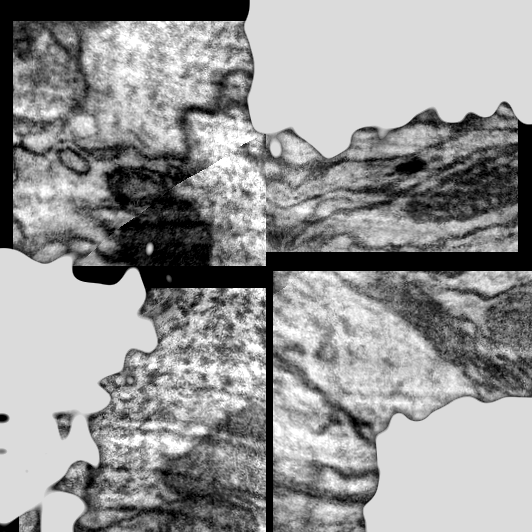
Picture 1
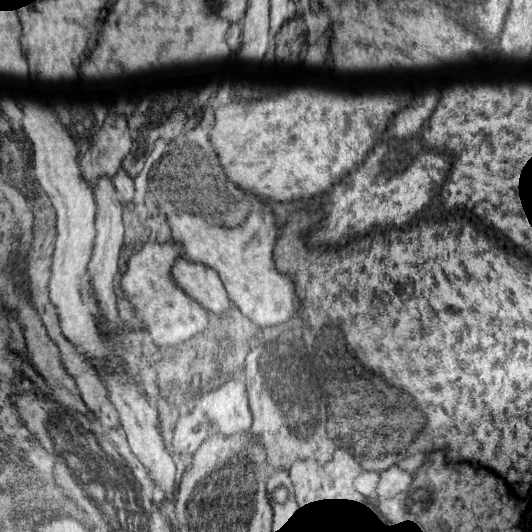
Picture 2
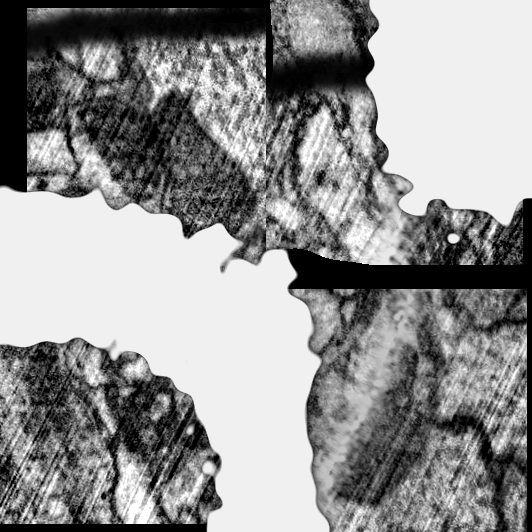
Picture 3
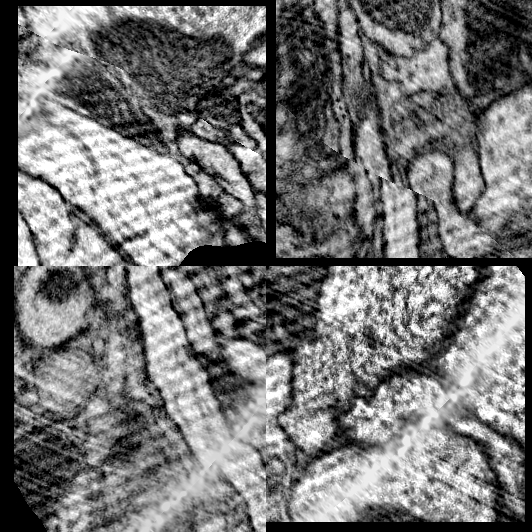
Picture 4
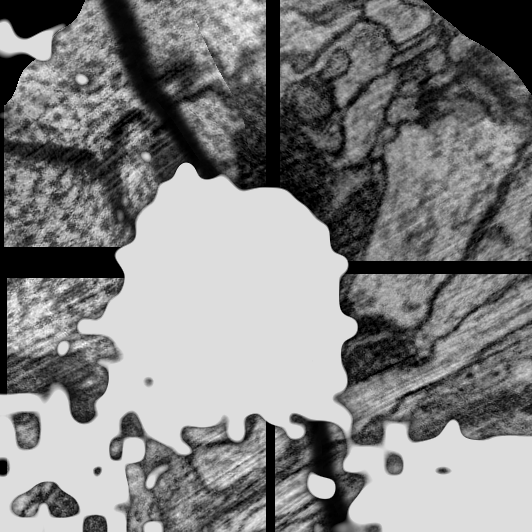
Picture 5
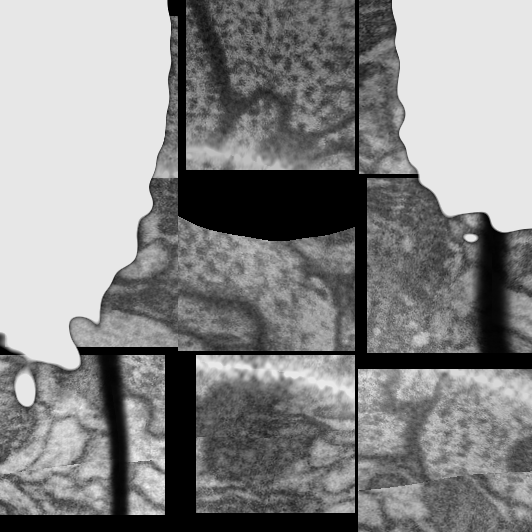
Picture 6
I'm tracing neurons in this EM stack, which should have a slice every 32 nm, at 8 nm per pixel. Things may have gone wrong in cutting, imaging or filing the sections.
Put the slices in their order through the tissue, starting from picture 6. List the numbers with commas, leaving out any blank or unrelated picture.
6, 4, 5, 2, 3, 1

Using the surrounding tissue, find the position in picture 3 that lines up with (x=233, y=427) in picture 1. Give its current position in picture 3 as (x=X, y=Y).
(x=230, y=176)

